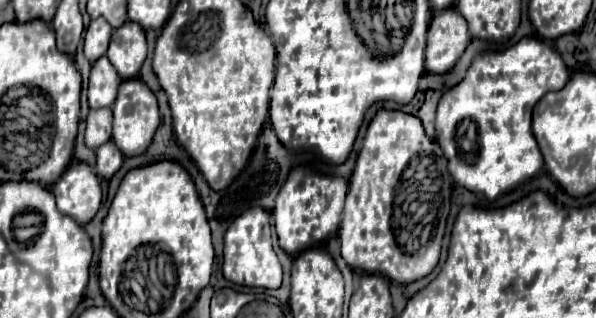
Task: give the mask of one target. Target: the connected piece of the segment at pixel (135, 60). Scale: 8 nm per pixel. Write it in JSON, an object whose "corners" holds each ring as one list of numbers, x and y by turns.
{"corners":[[130,20,124,22,120,28,114,28,108,46,108,58,122,80,136,78,146,58,144,28]]}

